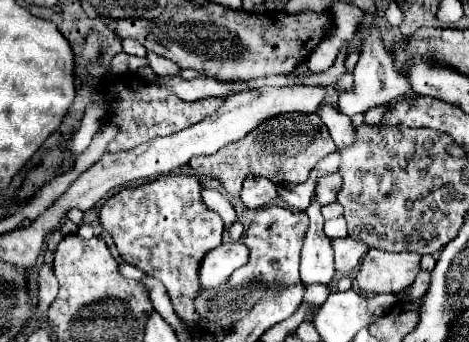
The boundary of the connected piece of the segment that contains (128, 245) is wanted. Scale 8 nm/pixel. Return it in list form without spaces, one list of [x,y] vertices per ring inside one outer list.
[[[171,173],[171,175],[163,175],[155,181],[143,183],[133,189],[121,189],[117,195],[109,197],[107,203],[99,211],[101,227],[113,237],[125,263],[135,265],[137,269],[145,271],[147,275],[153,275],[155,279],[159,279],[167,287],[175,313],[187,323],[191,323],[191,321],[197,323],[193,299],[201,291],[201,285],[197,279],[199,263],[209,249],[221,245],[221,237],[223,237],[223,221],[215,211],[211,211],[203,203],[201,191],[203,191],[203,187],[199,183],[199,177],[185,175],[185,173],[179,173],[179,175]]]

